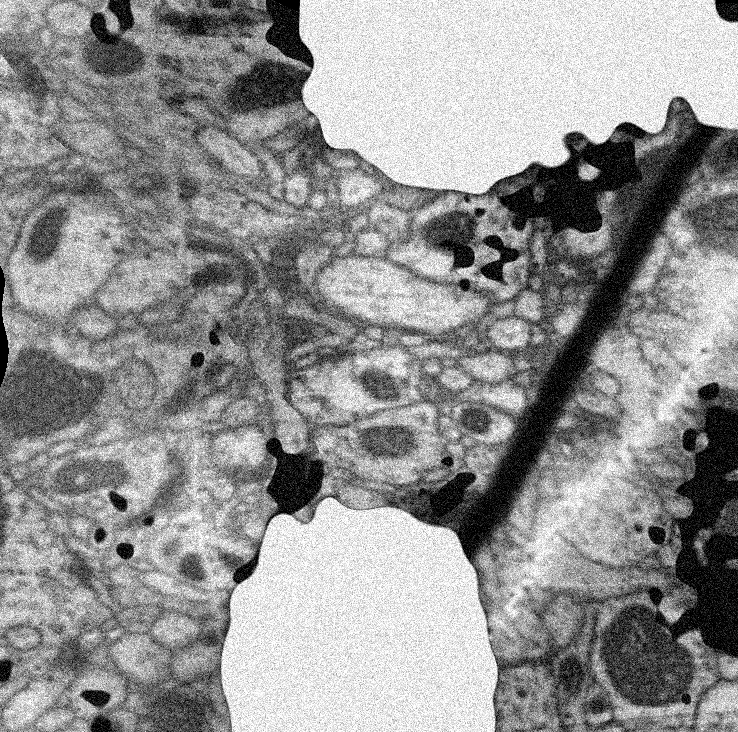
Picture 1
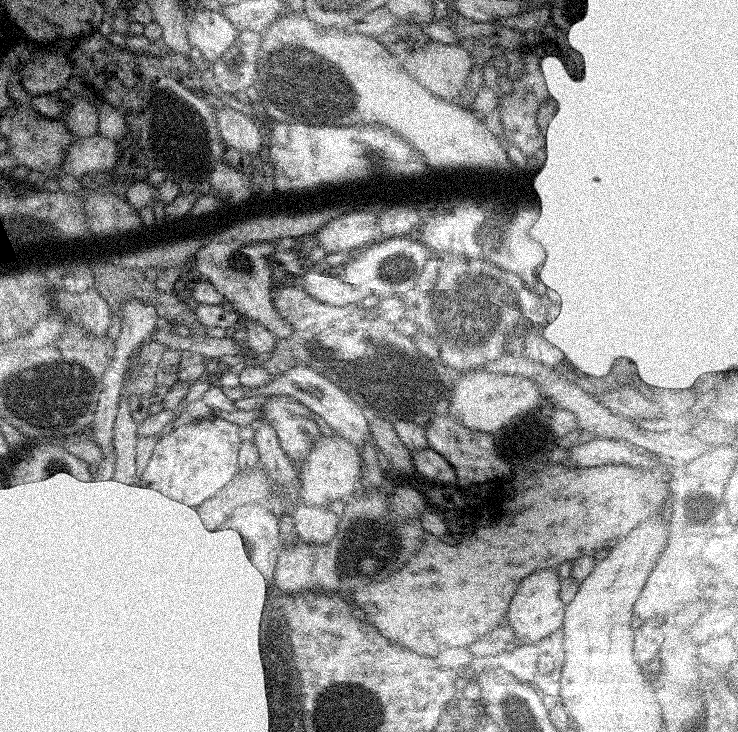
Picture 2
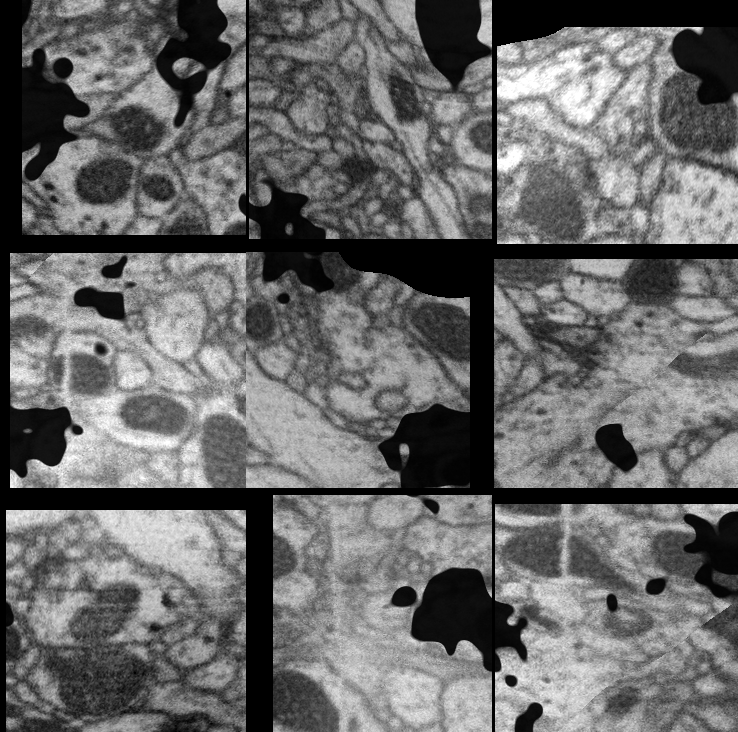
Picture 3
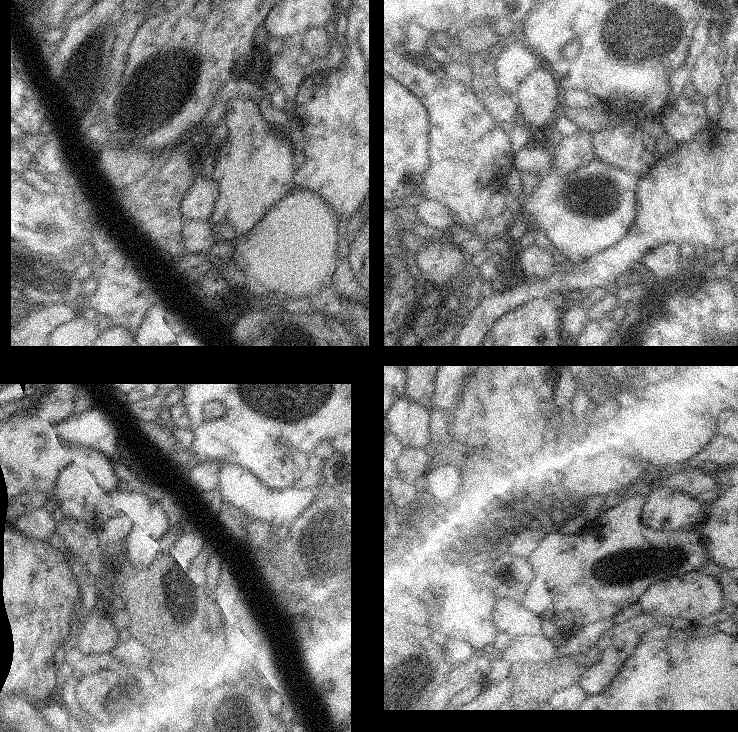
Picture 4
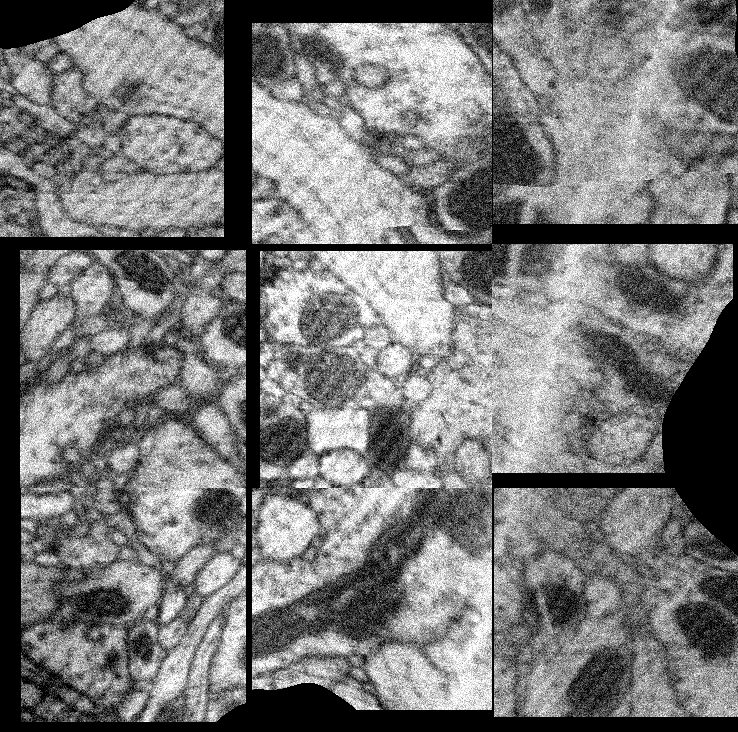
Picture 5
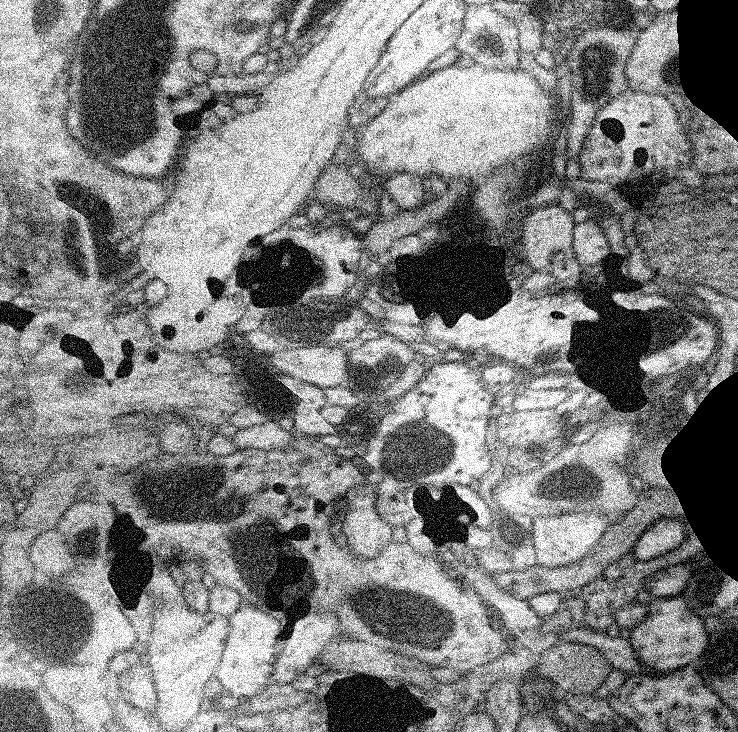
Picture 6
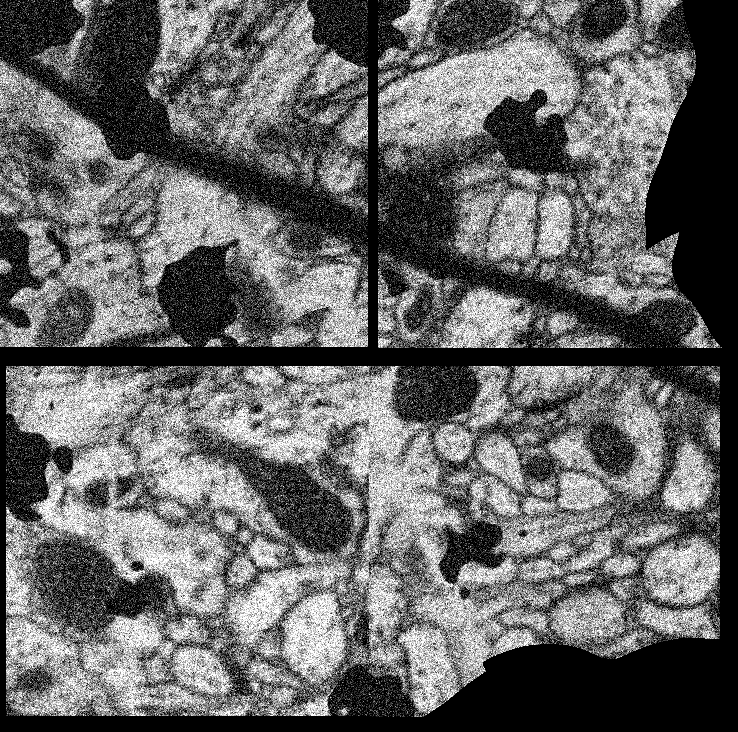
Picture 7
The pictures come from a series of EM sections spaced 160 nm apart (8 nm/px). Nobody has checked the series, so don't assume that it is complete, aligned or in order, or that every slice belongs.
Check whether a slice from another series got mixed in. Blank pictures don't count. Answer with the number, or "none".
4

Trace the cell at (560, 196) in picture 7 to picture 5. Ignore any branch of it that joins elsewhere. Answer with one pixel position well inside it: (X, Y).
(46, 321)

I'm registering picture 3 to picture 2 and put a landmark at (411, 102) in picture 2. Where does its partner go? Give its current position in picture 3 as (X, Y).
(251, 382)

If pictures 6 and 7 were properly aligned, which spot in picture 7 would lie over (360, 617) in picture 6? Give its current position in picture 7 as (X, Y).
(385, 560)

